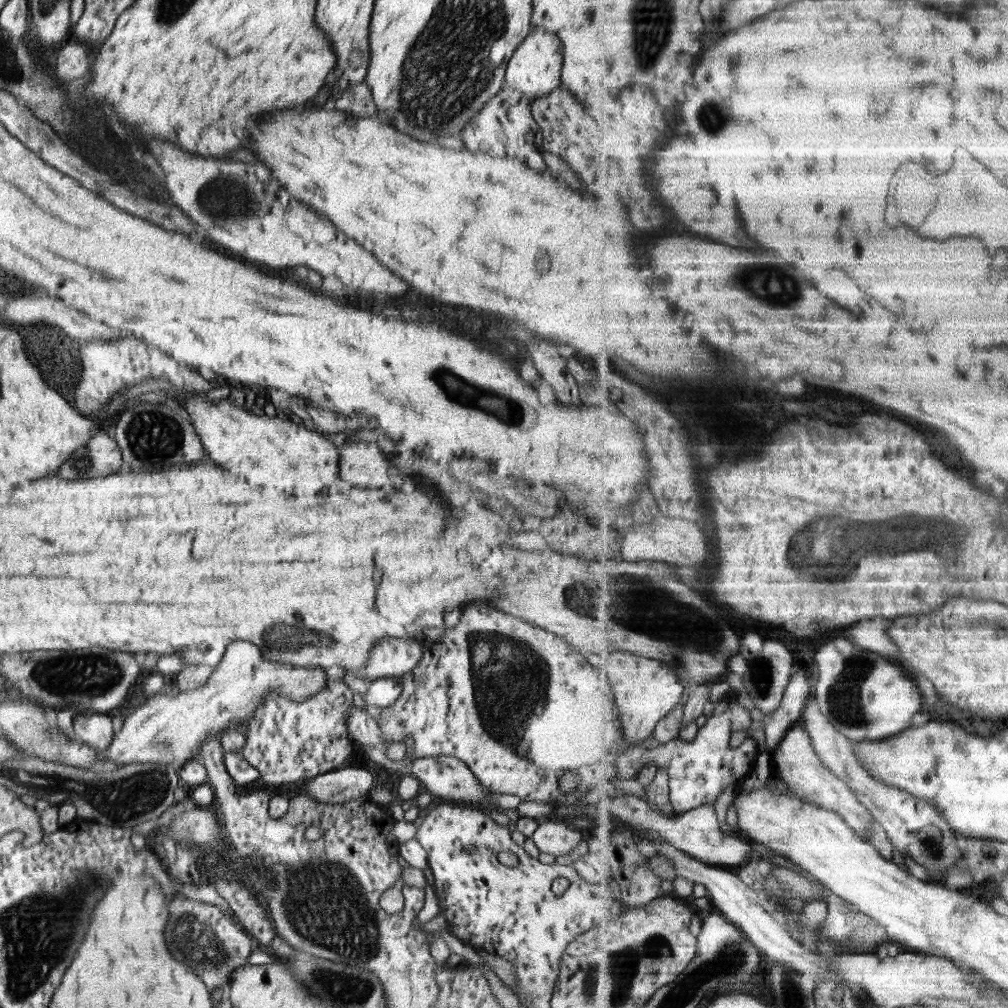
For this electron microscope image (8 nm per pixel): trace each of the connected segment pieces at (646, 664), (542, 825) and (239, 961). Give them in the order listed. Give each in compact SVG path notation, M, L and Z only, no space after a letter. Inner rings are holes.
M612 652L612 656L592 654L588 660L596 670L602 670L602 676L612 676L618 702L622 708L622 720L624 720L624 732L633 743L650 739L660 725L660 722L669 716L671 712L684 702L686 686L676 674L674 668L668 668L662 660L652 660L646 656L638 656L632 652Z
M540 820L531 839L539 852L552 854L559 859L568 859L571 852L593 834L591 824L588 827L571 830L566 823Z
M176 896L176 900L170 902L168 910L170 918L164 934L170 954L178 962L184 962L192 970L196 970L210 992L229 984L231 972L248 964L247 960L252 950L258 947L256 941L246 934L242 926L234 923L230 915L213 904Z

